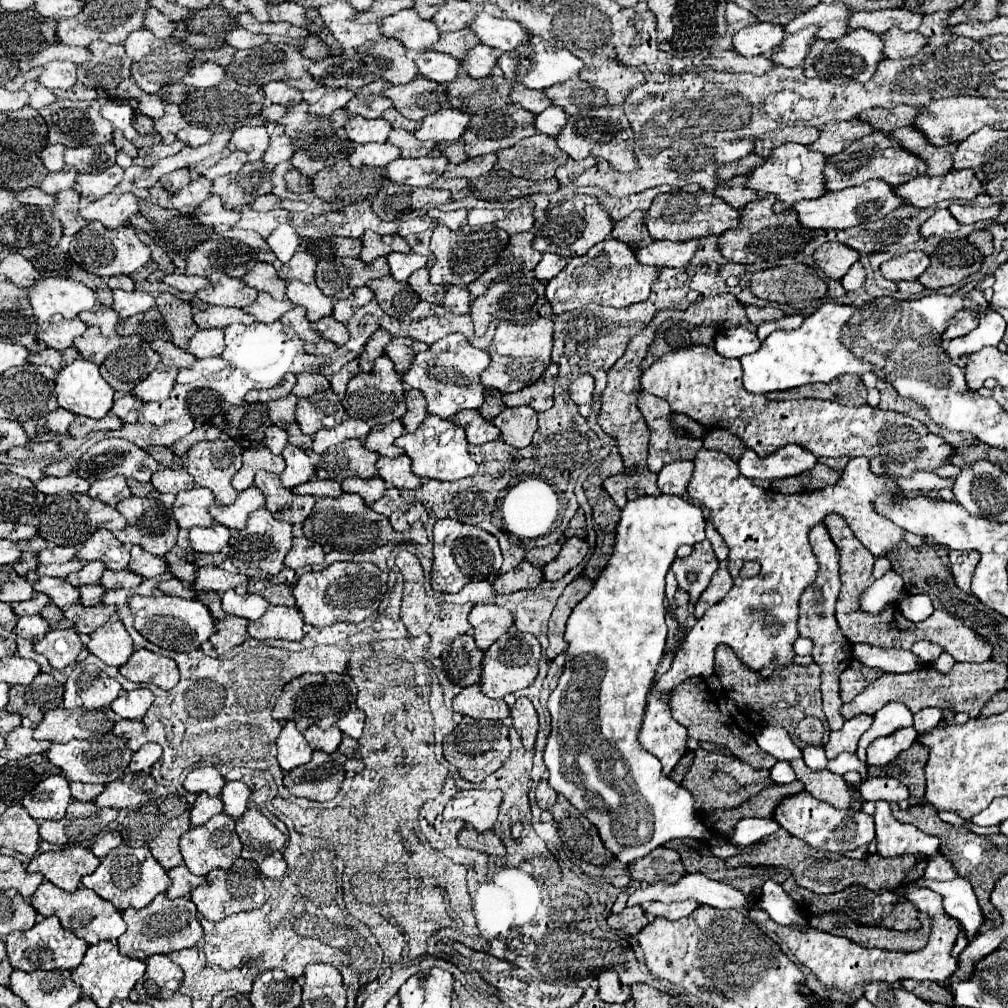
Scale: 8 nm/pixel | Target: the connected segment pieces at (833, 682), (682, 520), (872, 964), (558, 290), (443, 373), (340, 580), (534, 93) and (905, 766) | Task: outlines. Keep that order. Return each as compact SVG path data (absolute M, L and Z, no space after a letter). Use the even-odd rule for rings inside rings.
M824 522L816 524L810 530L810 546L812 546L816 558L818 558L820 570L818 570L818 576L816 576L814 584L808 590L804 590L804 594L800 598L798 630L800 630L800 636L810 638L814 642L812 658L822 668L822 674L820 674L820 690L822 690L822 700L824 700L822 708L824 708L830 730L838 730L844 724L844 716L840 712L842 698L840 698L840 690L838 690L838 676L840 676L842 670L846 670L850 666L852 656L850 656L850 642L846 640L846 636L842 636L842 632L838 628L838 622L834 618L834 604L836 604L836 598L838 598L838 592L840 592L838 550L836 550L832 538L828 536Z
M660 494L660 496L640 496L636 500L628 500L628 504L622 508L622 518L618 522L618 528L616 528L616 546L614 546L614 552L612 552L612 558L610 562L606 564L606 568L602 570L600 578L594 582L594 588L592 592L588 592L588 596L572 610L570 618L568 618L568 624L566 624L566 642L568 642L568 650L566 650L566 666L564 666L564 672L556 684L556 688L552 690L550 694L550 700L548 700L548 710L552 714L552 732L548 736L548 744L546 744L546 750L544 750L544 764L548 768L548 784L550 788L554 788L558 794L566 796L566 800L576 806L600 832L602 836L602 842L608 850L612 850L612 854L622 862L622 864L630 864L638 858L644 858L648 856L654 848L662 846L664 842L668 840L676 840L676 838L708 838L710 832L706 830L704 822L698 818L696 810L694 810L694 800L690 796L690 792L686 792L680 784L672 782L670 778L666 778L662 774L662 768L660 768L660 762L644 752L636 740L638 736L638 728L642 726L642 716L644 716L644 706L646 706L646 694L650 692L652 688L652 682L654 682L654 676L656 676L656 668L664 656L664 648L666 648L666 634L668 634L668 628L666 628L666 606L664 606L664 576L666 572L670 570L672 562L676 560L676 550L682 546L682 544L696 544L696 542L704 542L706 536L704 536L704 514L702 514L702 508L678 498L678 496L666 496L666 494Z
M910 884L902 888L902 894L918 912L924 912L932 920L932 930L928 936L928 944L922 950L916 952L890 952L890 950L878 950L878 948L862 948L854 944L852 940L846 940L842 936L834 936L828 932L822 932L818 928L798 928L798 926L780 926L774 920L768 918L768 914L762 908L752 908L748 912L750 920L764 924L770 932L774 932L788 948L790 952L798 958L800 964L808 966L818 980L824 986L832 986L834 990L852 996L856 986L866 986L872 982L888 982L888 984L898 984L906 978L912 980L934 980L934 982L944 982L948 976L952 976L954 966L950 966L950 956L958 932L960 932L960 922L952 916L948 916L942 908L942 896L932 892L930 888L920 888L916 884Z
M610 238L604 242L598 242L584 256L570 258L566 268L558 276L554 276L546 286L546 298L552 304L554 314L576 310L590 302L622 308L634 302L648 300L652 286L656 282L658 282L658 268L642 266L636 258L634 246L620 242L616 238Z
M448 334L426 352L418 352L414 364L404 374L404 382L424 392L428 412L440 418L450 418L464 408L480 408L484 404L484 386L480 374L488 368L490 356L486 350L472 346L464 334Z
M334 562L322 572L302 574L292 594L296 606L304 614L304 622L312 626L330 626L334 622L358 624L372 616L388 592L388 572L372 562Z
M524 84L514 86L514 90L510 92L510 100L512 102L518 102L522 108L526 108L526 110L530 110L534 114L540 114L542 110L546 110L548 106L552 106L552 100L550 98L546 100L546 94L544 92L526 88Z
M914 742L908 750L900 752L886 766L868 766L868 776L890 776L900 780L910 790L910 804L918 804L924 798L924 764L928 760L928 748L922 742Z

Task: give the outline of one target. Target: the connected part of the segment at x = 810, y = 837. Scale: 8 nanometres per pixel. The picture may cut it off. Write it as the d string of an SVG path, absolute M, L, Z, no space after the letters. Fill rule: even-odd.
M806 790L796 794L796 796L790 796L790 798L782 800L782 804L778 804L778 808L774 810L774 820L784 830L788 830L792 836L798 836L800 840L804 840L806 844L810 844L814 848L838 852L838 854L844 854L848 850L854 850L854 848L874 840L874 820L872 820L872 816L868 816L862 810L854 810L854 808L846 808L846 810L834 808L828 802L816 800Z

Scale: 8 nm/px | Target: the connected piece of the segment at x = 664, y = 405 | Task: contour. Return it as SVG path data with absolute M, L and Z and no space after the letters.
M642 392L638 396L640 412L650 428L650 454L648 468L658 474L666 464L676 460L694 460L702 448L702 440L690 436L678 436L672 426L674 412L666 400Z

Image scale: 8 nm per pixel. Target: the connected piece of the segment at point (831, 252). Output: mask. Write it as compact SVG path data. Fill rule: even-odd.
M826 242L814 252L816 264L834 280L840 280L858 258L860 254L842 242Z

